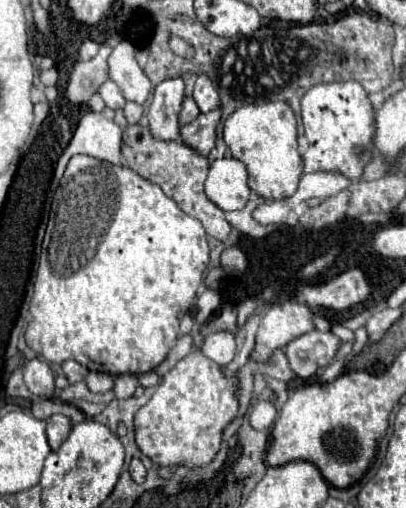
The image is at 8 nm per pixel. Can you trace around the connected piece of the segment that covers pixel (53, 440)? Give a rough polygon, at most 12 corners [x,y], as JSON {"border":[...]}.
{"border":[[54,414],[46,420],[50,448],[66,440],[70,418]]}

